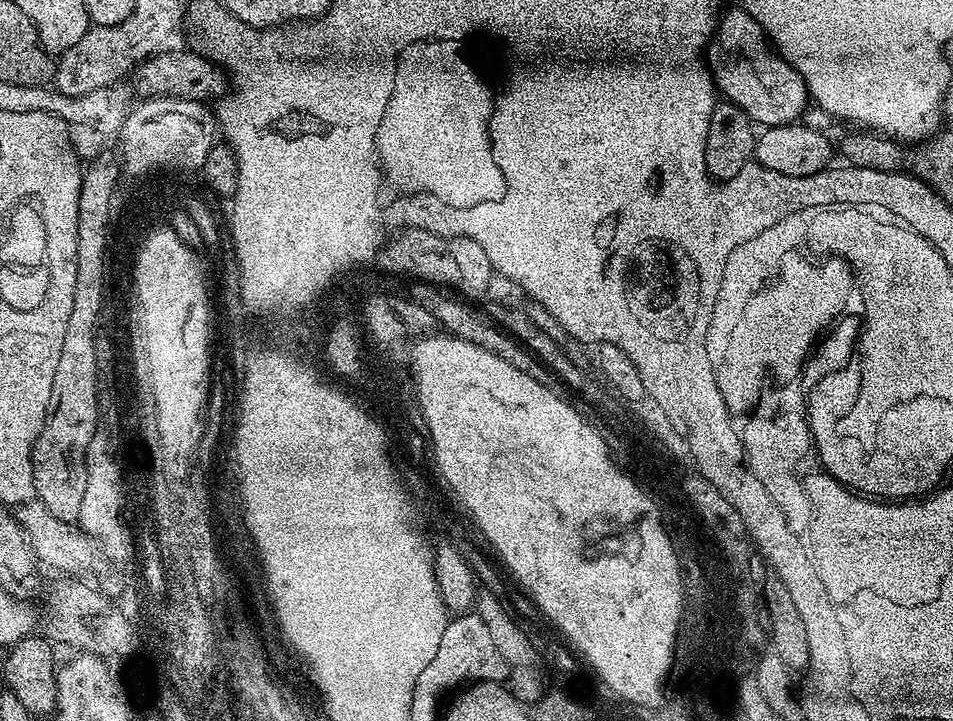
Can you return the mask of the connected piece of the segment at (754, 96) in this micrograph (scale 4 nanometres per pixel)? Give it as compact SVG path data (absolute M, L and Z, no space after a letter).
M736 6L719 17L718 27L706 45L706 63L719 95L727 103L737 104L752 121L764 128L777 128L783 124L795 124L801 119L804 107L810 104L808 87L800 71L792 67L772 47L764 28L743 6Z

